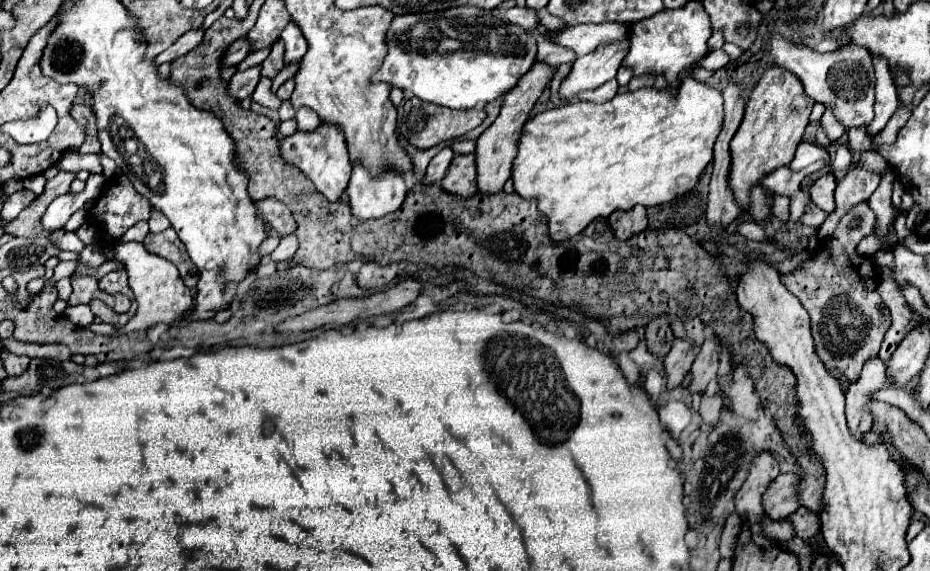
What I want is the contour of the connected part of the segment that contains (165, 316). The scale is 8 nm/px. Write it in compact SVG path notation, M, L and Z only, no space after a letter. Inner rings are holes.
M119 243L117 247L115 245L107 247L105 255L107 255L107 259L119 259L125 265L127 275L129 275L129 285L133 289L133 295L135 295L139 307L137 307L135 317L121 329L116 329L112 325L102 322L91 323L85 329L103 335L147 331L147 329L151 329L155 325L161 325L161 323L173 325L175 321L179 321L191 309L193 295L185 287L185 283L183 283L183 279L181 279L181 275L177 271L177 267L173 263L169 263L167 259L161 259L161 257L149 253L141 243Z

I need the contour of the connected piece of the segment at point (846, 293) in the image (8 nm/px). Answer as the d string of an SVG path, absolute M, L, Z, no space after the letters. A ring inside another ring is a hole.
M859 203L857 207L851 207L839 221L835 233L831 237L827 237L827 241L821 241L819 253L811 255L807 261L803 261L793 273L781 275L781 283L787 287L789 293L793 293L801 305L809 311L811 317L811 335L817 347L817 357L821 359L821 363L825 363L825 367L829 367L831 373L841 373L845 375L845 379L849 383L857 381L857 375L861 375L861 367L865 365L865 359L869 359L869 355L879 355L883 337L891 325L891 313L889 319L885 319L885 323L881 323L881 311L877 311L877 307L883 305L883 299L879 297L879 293L875 293L877 283L879 283L879 275L877 275L877 267L871 261L871 257L867 255L859 255L857 253L857 243L867 237L873 235L873 211L869 207L869 203ZM861 217L863 223L857 229L849 229L849 221Z

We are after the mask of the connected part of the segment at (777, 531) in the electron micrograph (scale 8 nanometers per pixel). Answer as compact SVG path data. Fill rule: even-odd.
M767 519L765 521L765 527L767 527L767 533L769 533L769 539L785 541L785 539L791 539L793 537L793 527L791 527L791 523L787 519L781 519L781 521Z

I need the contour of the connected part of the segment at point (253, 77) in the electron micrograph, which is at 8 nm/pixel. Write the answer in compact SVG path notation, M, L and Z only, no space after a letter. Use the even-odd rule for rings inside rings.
M261 65L249 67L245 71L237 71L229 81L229 93L235 99L251 97L251 93L255 91L255 87L259 83L259 77L261 77Z

